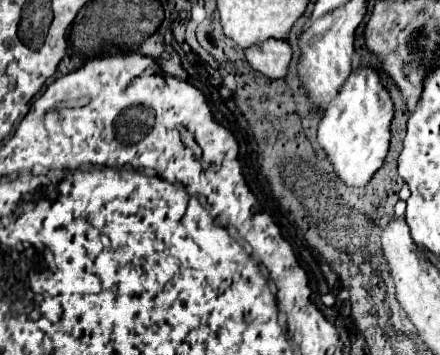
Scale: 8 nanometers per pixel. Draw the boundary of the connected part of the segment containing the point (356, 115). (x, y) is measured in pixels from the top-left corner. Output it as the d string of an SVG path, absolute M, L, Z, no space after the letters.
M372 68L354 70L344 82L336 100L328 106L328 112L322 116L318 126L318 144L344 186L364 188L382 166L388 154L392 116L392 100L382 86L378 72Z

